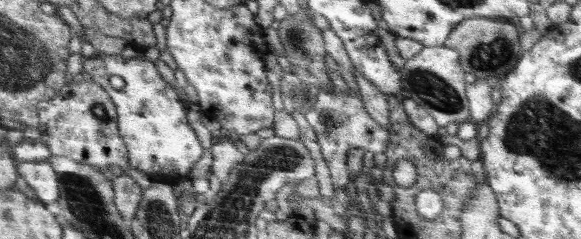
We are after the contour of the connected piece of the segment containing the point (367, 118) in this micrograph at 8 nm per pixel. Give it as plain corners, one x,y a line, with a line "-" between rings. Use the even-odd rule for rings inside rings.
320,89
316,96
316,103
310,109
303,111
307,118
308,125
312,127
316,133
316,143
321,148
321,153
325,158
327,167
329,168
335,193
332,198
322,198
328,206
334,209
338,216
344,216
348,208
348,196
343,189
345,184
350,182
350,172
348,167
349,152
354,148
362,150
370,150
374,154
385,152
386,148
392,142
389,133
380,124
369,115
365,109
364,101
361,95
355,91
348,89
334,89
327,91

